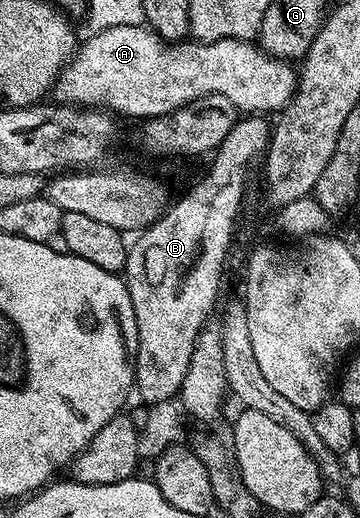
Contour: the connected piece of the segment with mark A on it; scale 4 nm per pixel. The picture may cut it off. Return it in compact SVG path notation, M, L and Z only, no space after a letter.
M139 24L102 28L92 35L96 36L77 47L75 56L57 78L55 103L99 108L143 122L195 105L210 94L230 98L244 114L276 114L296 93L297 69L247 40L175 44L162 42L155 32Z

